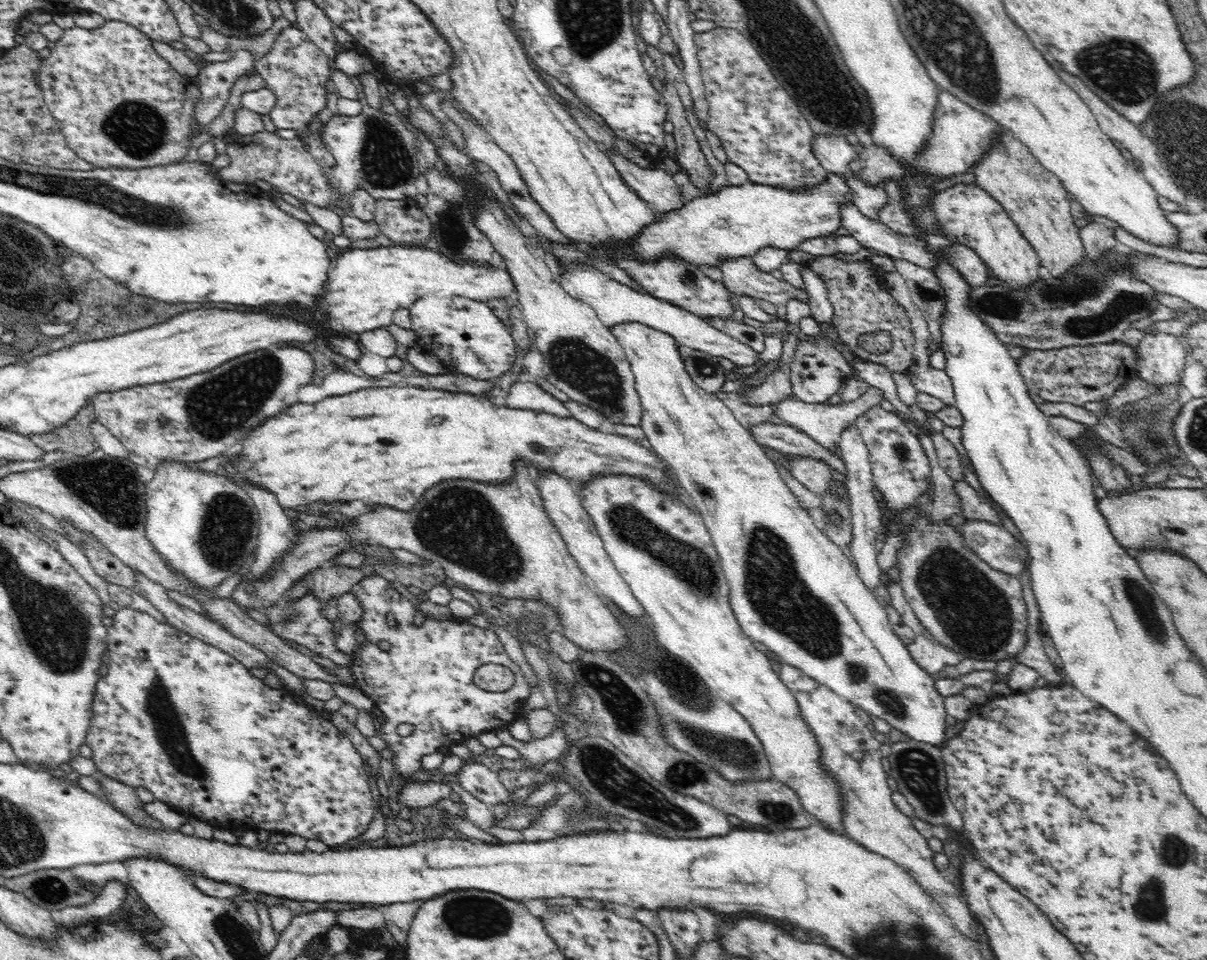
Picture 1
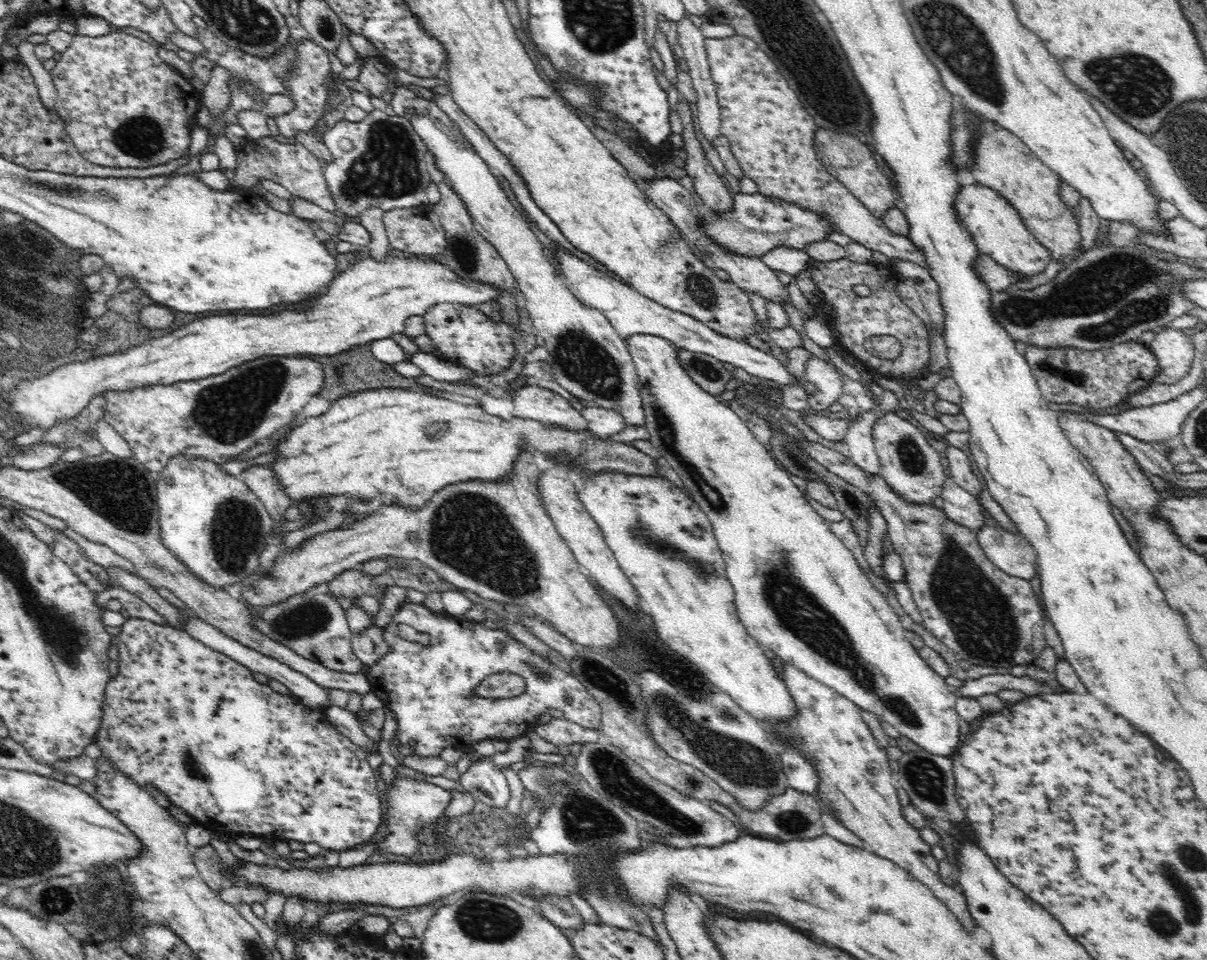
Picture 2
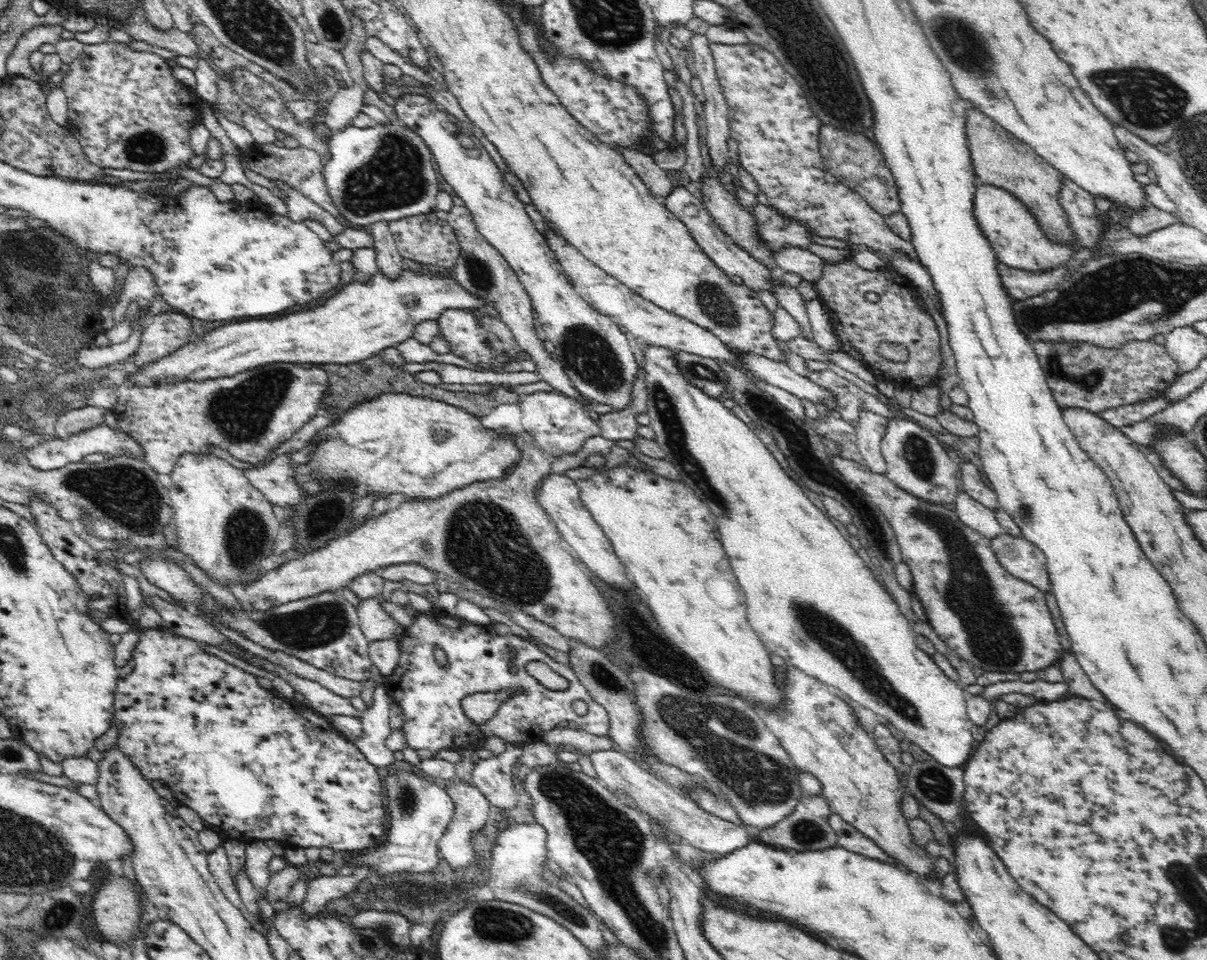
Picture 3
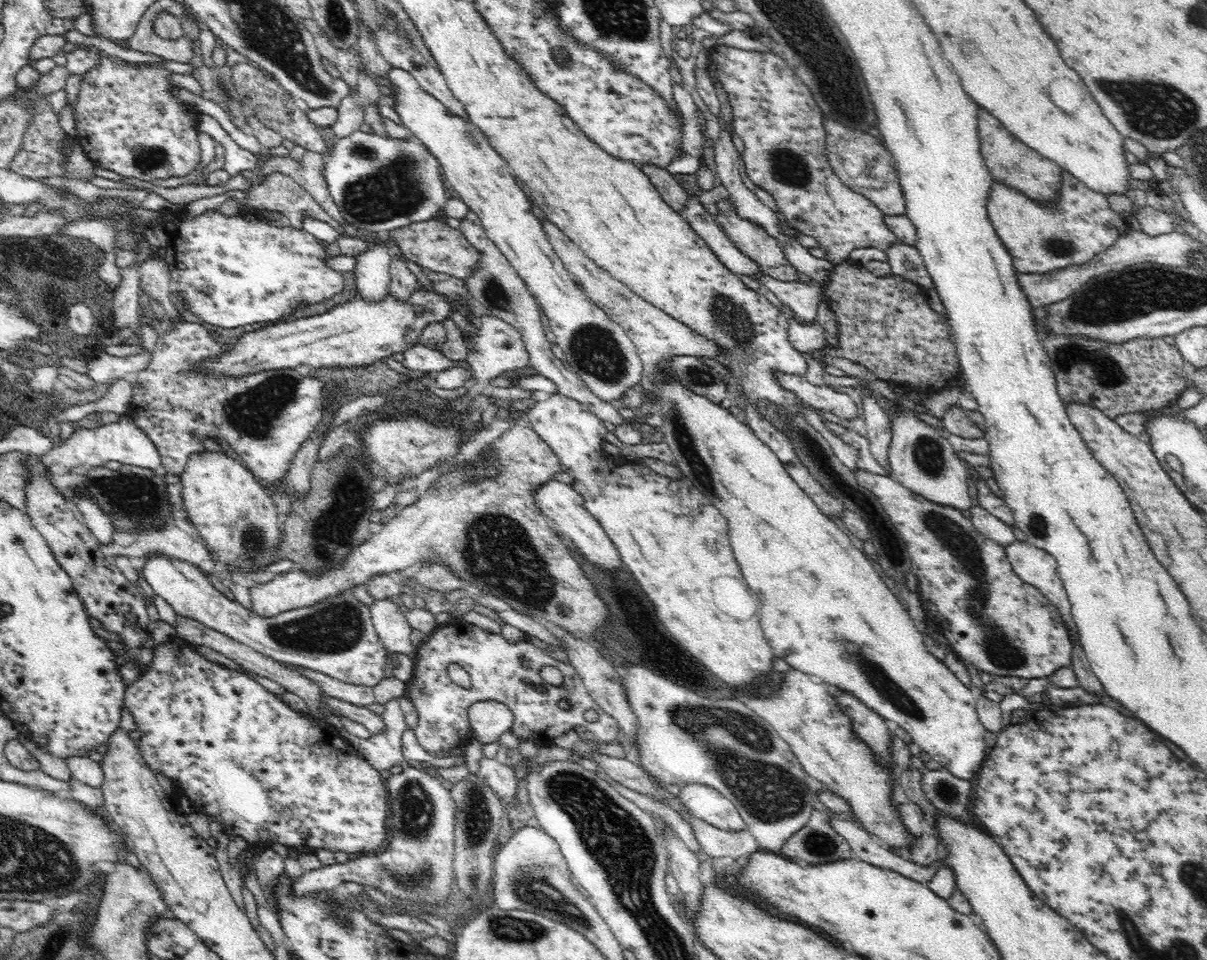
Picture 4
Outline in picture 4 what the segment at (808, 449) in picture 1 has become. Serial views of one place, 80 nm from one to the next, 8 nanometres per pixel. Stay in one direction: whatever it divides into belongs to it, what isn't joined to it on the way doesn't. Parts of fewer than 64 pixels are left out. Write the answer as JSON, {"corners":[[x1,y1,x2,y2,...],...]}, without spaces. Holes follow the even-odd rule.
{"corners":[[860,469,856,472,856,479,881,502,907,544,913,564,912,573,918,578,918,594,927,616,937,623,938,631,962,660,991,675,1029,680,1050,678,1059,668,1071,666,1073,644,1058,610,1036,587,1015,574,1005,555,1005,547,986,538,965,512,923,498,893,478]]}

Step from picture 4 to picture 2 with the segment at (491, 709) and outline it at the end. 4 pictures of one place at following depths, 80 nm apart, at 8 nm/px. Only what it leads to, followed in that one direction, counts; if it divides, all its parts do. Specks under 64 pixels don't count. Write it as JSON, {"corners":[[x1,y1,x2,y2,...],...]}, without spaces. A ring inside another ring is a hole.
{"corners":[[498,673,482,681,474,690,474,699,503,699,521,695,525,690,522,677,508,673]]}

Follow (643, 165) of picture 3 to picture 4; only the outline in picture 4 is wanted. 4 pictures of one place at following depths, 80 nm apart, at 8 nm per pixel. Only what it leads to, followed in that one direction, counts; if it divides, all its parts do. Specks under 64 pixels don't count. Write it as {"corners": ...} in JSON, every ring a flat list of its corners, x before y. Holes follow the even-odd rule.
{"corners":[[644,165,641,171,648,176,651,184,660,193,660,196,676,211,682,214,687,211,687,206,691,201,690,196,682,186,674,180,666,169,658,168,654,165]]}

